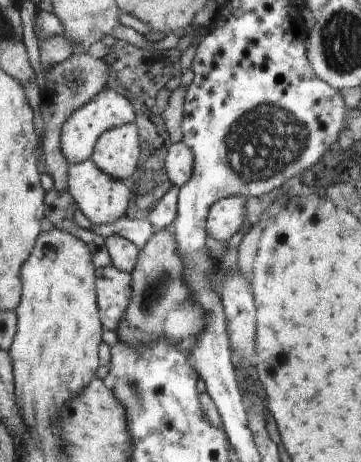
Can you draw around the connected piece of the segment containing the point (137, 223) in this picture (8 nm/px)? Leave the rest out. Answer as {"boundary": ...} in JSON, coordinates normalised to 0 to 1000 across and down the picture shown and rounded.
{"boundary":[[[338,470],[310,485],[255,487],[252,498],[283,515],[310,509],[343,513],[380,532],[385,541],[410,524],[410,517],[438,498],[421,489],[413,472],[363,474]]]}

